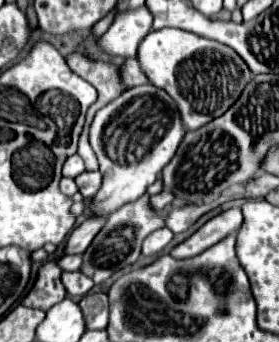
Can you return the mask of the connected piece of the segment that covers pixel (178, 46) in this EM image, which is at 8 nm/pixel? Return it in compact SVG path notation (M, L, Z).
M178 28L150 32L140 42L136 58L148 80L174 98L188 130L202 128L216 116L224 114L252 78L250 68L246 68L246 62L232 48Z

